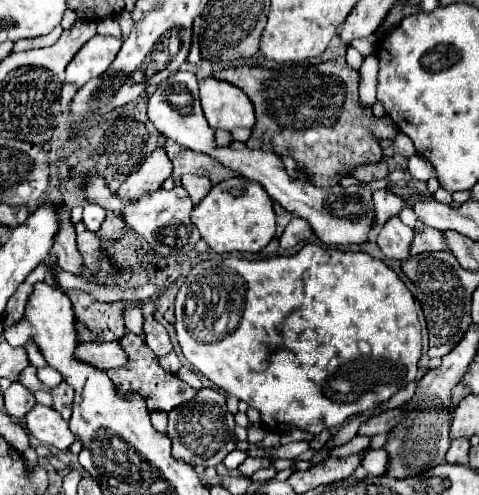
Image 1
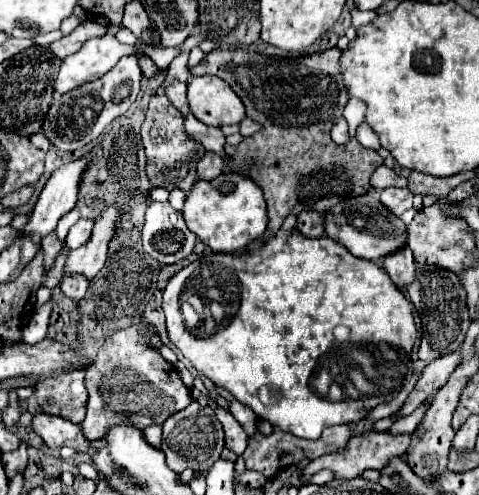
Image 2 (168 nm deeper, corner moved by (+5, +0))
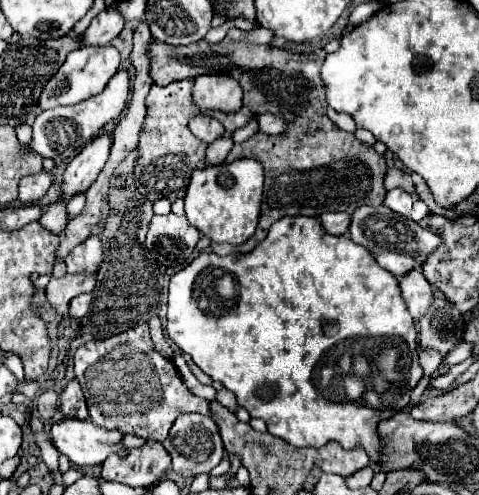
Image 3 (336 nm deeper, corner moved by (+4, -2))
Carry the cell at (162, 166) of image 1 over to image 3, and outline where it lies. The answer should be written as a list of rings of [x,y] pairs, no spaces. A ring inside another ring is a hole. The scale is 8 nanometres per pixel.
[[[65,274],[59,280],[51,278],[47,288],[45,288],[45,294],[47,294],[49,306],[61,318],[69,318],[71,298],[85,294],[85,292],[93,292],[93,288],[95,288],[95,276],[93,274]]]

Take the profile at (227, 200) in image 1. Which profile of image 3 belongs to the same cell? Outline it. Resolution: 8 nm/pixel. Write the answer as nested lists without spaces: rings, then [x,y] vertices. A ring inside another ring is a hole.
[[[255,158],[221,162],[219,166],[195,168],[185,196],[185,212],[191,226],[213,242],[243,244],[255,232],[263,196],[263,166]]]

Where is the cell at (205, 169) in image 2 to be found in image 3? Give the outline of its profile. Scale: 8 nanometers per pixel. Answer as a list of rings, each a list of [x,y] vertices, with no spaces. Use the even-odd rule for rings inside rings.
[[[217,138],[215,142],[211,142],[207,146],[207,164],[211,164],[211,166],[221,164],[227,158],[231,148],[233,148],[233,140],[231,138]]]

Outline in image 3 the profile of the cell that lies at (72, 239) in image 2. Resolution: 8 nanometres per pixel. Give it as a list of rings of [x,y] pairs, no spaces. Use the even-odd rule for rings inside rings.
[[[97,236],[87,238],[87,242],[81,242],[75,246],[75,250],[65,260],[67,272],[71,274],[95,274],[103,264],[103,242]]]

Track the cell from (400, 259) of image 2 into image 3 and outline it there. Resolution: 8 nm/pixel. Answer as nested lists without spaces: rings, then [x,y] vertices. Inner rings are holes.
[[[413,270],[407,276],[399,278],[399,286],[413,320],[419,320],[431,308],[433,286],[427,282],[427,278],[419,270]]]

